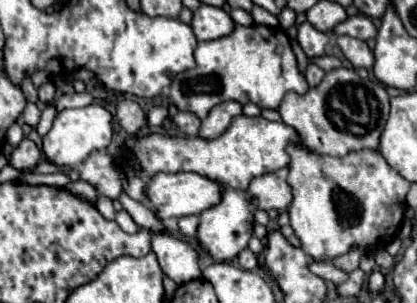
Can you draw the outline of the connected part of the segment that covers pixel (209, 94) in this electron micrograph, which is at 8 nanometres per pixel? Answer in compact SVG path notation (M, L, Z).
M260 24L248 28L236 26L230 36L198 42L194 58L196 68L178 74L170 84L170 98L178 110L192 112L198 118L206 118L216 104L226 100L236 100L240 104L254 102L260 108L278 108L286 92L294 90L304 94L310 88L304 74L298 70L290 38L282 28Z

